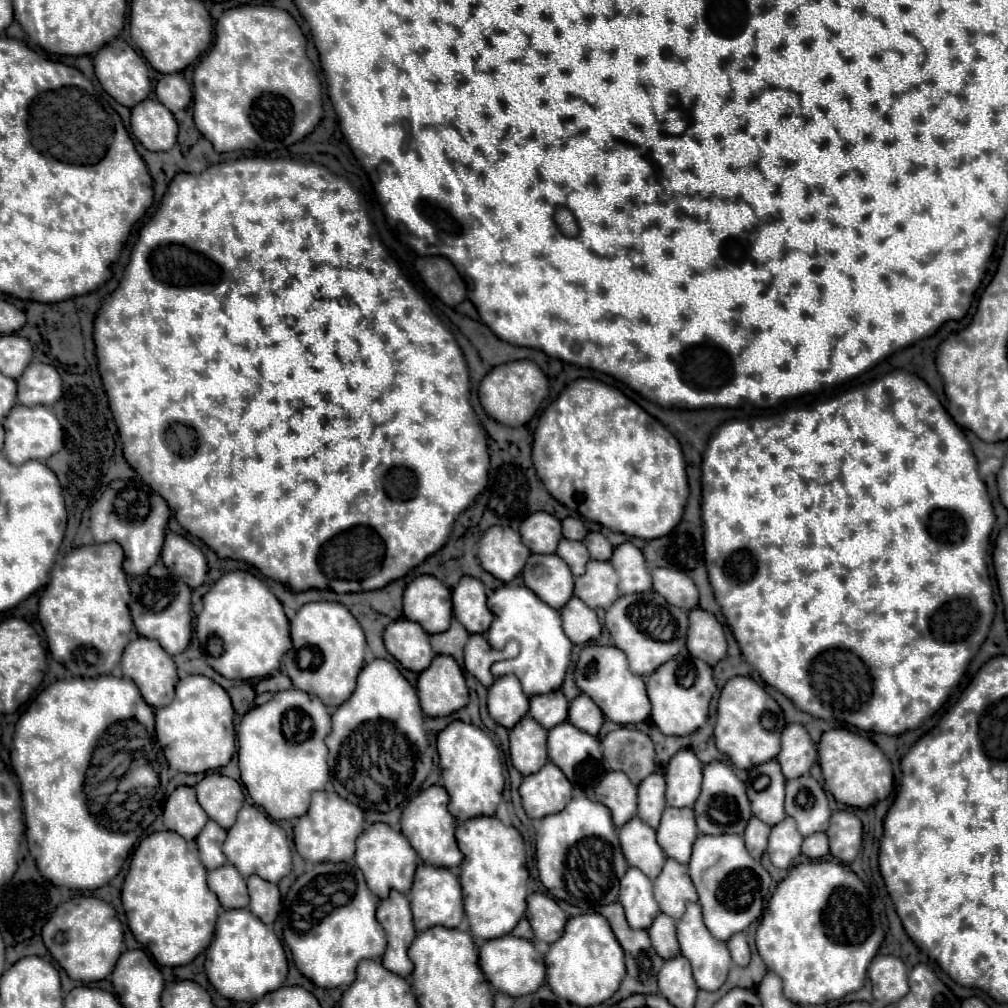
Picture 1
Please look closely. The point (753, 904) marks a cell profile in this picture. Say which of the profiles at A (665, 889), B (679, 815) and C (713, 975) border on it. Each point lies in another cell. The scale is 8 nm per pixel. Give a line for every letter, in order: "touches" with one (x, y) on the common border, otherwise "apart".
A: touches (692, 882)
B: touches (692, 848)
C: touches (706, 925)

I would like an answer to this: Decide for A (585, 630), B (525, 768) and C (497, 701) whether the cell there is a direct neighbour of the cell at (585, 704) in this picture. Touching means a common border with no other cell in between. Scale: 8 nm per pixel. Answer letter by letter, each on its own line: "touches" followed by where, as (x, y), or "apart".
A: apart
B: apart
C: apart

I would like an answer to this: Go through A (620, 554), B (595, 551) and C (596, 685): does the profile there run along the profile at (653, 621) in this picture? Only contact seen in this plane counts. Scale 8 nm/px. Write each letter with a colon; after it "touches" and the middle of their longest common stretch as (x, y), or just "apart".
A: touches (636, 593)
B: apart
C: touches (627, 661)

